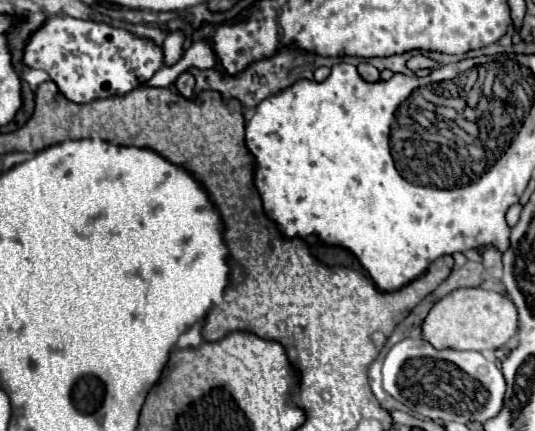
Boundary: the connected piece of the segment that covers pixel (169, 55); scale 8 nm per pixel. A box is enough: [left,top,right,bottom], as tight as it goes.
[162,31,184,67]

